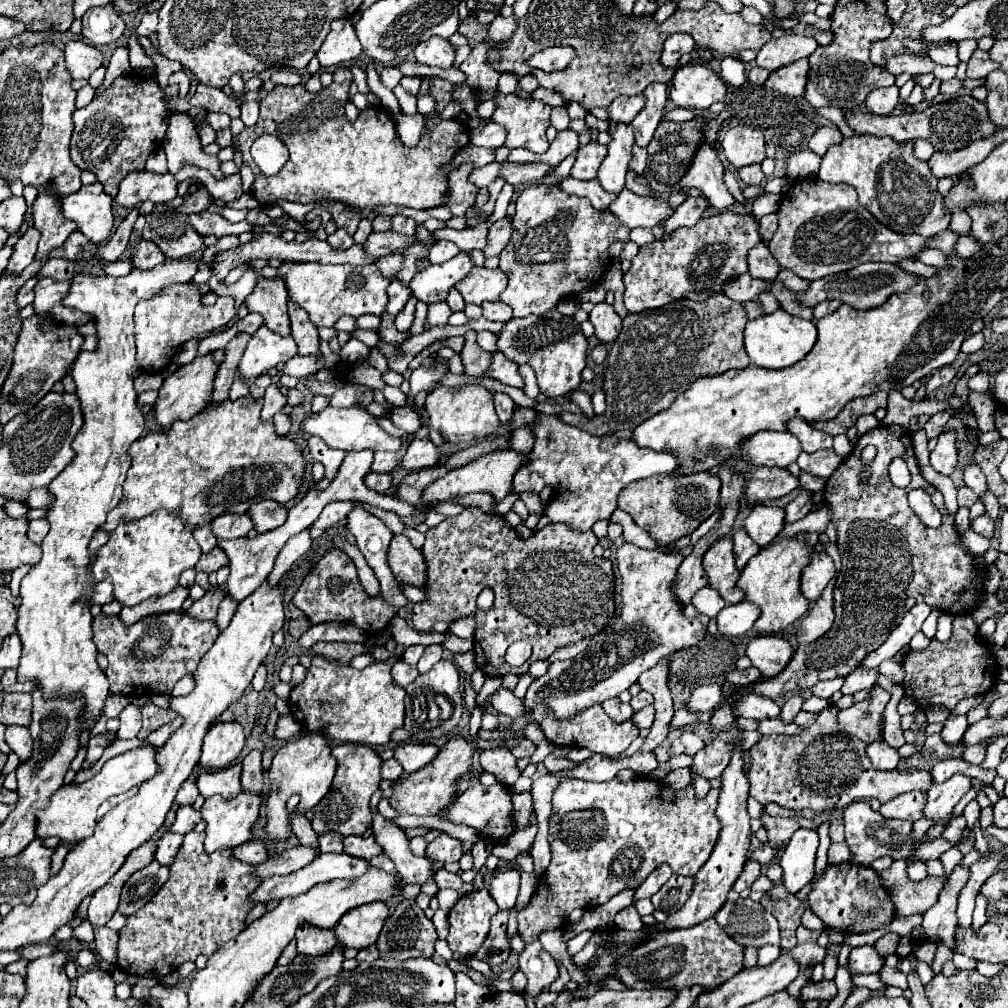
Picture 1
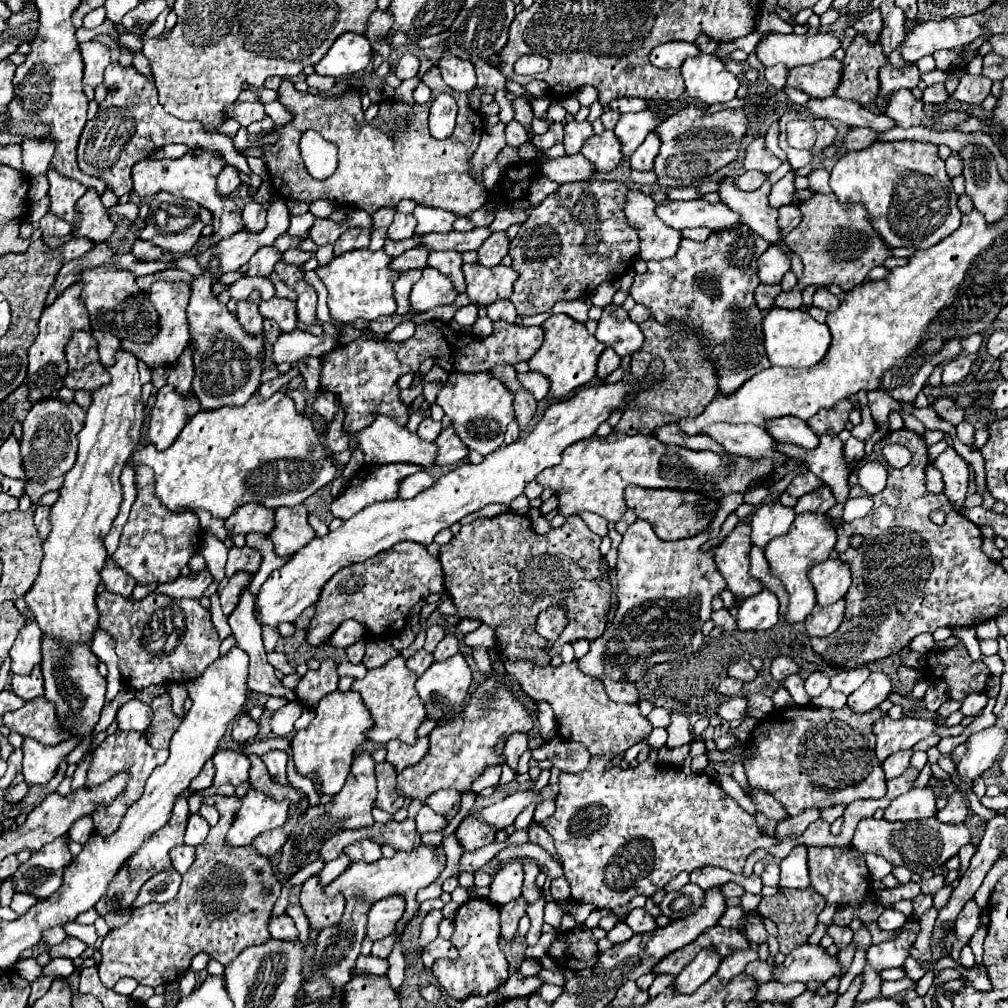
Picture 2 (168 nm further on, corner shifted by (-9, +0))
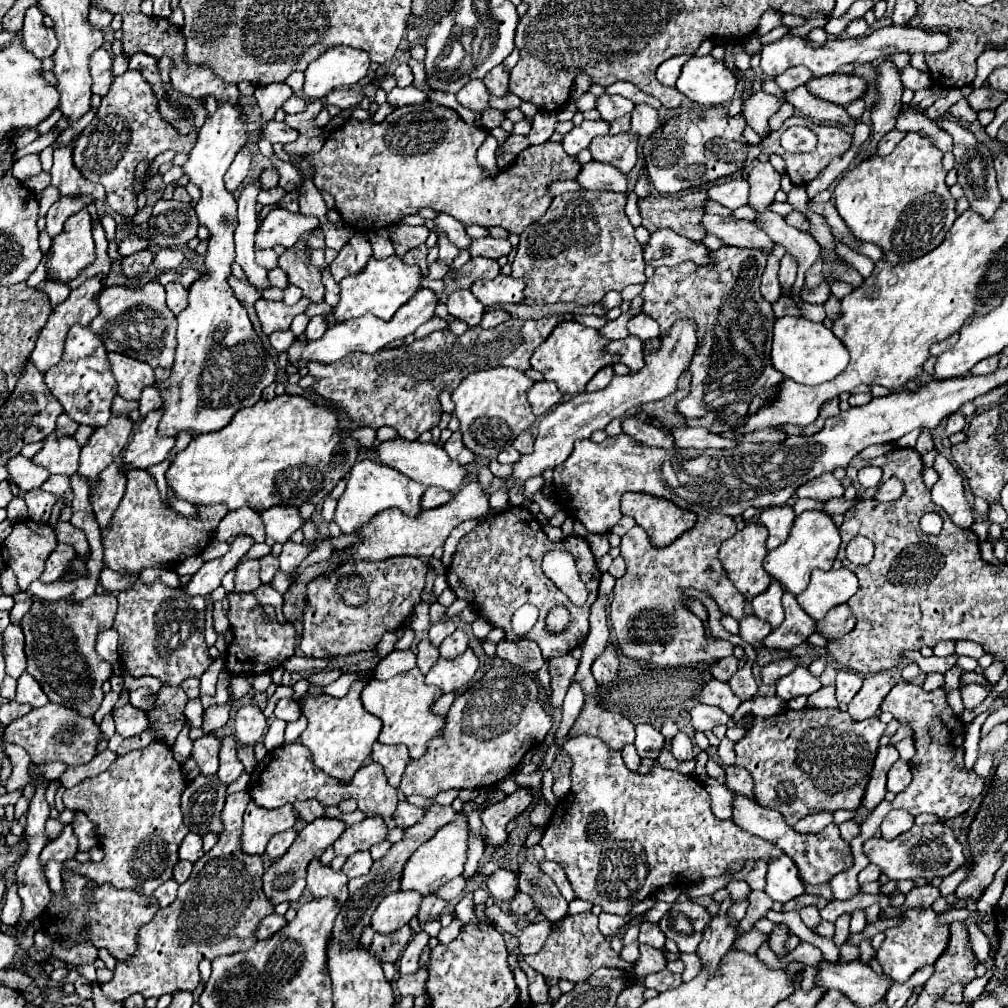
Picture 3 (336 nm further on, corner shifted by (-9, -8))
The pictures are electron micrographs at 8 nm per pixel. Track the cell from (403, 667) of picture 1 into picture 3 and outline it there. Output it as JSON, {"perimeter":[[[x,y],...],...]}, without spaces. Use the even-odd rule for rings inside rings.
{"perimeter":[[[428,639],[418,643],[418,669],[426,675],[430,671],[430,667],[440,659],[438,649],[432,647],[432,643]]]}

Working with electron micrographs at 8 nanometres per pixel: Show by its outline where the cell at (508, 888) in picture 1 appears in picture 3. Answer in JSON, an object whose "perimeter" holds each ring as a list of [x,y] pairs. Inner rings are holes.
{"perimeter":[[[498,869],[496,873],[492,873],[488,877],[486,885],[494,899],[510,901],[518,893],[518,873],[510,871],[510,869]]]}

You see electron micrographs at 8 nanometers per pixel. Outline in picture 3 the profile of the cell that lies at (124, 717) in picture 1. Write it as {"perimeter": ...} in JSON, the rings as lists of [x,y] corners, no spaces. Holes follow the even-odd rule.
{"perimeter":[[[130,703],[114,713],[114,723],[116,723],[116,733],[122,737],[134,737],[148,729],[146,713],[138,707],[132,707]]]}

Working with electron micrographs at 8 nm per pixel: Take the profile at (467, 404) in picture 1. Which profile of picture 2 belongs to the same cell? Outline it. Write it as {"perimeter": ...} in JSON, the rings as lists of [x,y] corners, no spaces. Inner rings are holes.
{"perimeter":[[[490,371],[484,373],[450,373],[446,385],[440,389],[436,403],[454,421],[454,429],[468,449],[488,455],[502,447],[508,423],[514,419],[512,391],[498,381]]]}

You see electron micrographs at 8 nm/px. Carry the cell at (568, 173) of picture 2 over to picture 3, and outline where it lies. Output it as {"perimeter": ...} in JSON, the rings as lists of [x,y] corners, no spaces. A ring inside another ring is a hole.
{"perimeter":[[[600,161],[586,163],[576,175],[576,181],[582,189],[604,189],[620,193],[626,193],[626,183],[628,183],[626,175],[622,175],[614,165]]]}

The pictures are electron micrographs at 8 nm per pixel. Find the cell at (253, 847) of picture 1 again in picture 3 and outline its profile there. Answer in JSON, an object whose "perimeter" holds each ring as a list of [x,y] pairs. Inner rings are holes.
{"perimeter":[[[294,829],[276,833],[276,835],[270,839],[268,847],[266,847],[266,857],[272,859],[272,861],[278,859],[278,857],[282,857],[282,855],[288,851],[288,847],[292,845],[294,839],[296,839],[296,831],[294,831]]]}

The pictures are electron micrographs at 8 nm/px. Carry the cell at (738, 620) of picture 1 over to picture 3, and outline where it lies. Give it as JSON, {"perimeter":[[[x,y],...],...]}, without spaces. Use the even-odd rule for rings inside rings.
{"perimeter":[[[772,579],[770,587],[752,599],[754,615],[758,619],[770,623],[772,629],[776,629],[784,621],[784,609],[780,605],[780,593],[784,593],[784,587],[780,585],[780,581]]]}

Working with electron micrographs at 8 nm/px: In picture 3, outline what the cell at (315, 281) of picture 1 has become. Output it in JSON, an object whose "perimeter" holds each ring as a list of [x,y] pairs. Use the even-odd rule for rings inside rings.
{"perimeter":[[[396,255],[386,259],[372,257],[360,273],[342,279],[338,285],[340,285],[340,301],[334,307],[336,321],[356,319],[366,313],[372,313],[384,321],[390,321],[398,311],[398,307],[404,305],[420,289],[420,269],[418,265],[412,265],[412,267],[406,265]]]}

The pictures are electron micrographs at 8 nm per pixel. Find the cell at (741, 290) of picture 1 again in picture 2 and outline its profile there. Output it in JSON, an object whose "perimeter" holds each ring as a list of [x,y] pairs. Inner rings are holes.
{"perimeter":[[[760,285],[756,289],[756,305],[766,311],[774,307],[774,299],[780,295],[780,285]]]}

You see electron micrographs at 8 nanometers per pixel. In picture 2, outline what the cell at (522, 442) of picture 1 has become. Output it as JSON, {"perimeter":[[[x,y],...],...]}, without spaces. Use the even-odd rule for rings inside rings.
{"perimeter":[[[552,315],[546,319],[544,327],[544,343],[528,361],[530,371],[538,371],[550,379],[550,395],[552,397],[566,397],[574,389],[586,385],[596,375],[596,363],[602,351],[606,349],[604,343],[596,341],[584,327],[584,323],[574,321],[568,315]]]}

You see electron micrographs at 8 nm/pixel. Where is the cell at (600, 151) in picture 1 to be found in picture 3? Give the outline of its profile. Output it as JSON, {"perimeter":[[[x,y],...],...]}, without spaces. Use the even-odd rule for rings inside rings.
{"perimeter":[[[602,135],[590,141],[590,153],[594,161],[612,163],[618,171],[628,173],[636,163],[638,139],[632,135]]]}

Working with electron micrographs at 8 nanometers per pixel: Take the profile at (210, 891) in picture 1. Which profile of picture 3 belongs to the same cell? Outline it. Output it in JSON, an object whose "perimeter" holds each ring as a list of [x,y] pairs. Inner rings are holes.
{"perimeter":[[[246,791],[226,797],[224,809],[220,813],[224,829],[218,837],[218,843],[194,863],[194,869],[192,869],[188,881],[182,883],[178,889],[178,899],[168,909],[158,909],[154,919],[138,929],[136,953],[126,961],[116,961],[116,967],[112,971],[114,973],[112,981],[102,985],[102,993],[108,999],[122,1001],[132,993],[142,993],[148,999],[148,997],[160,997],[164,993],[174,993],[176,989],[194,991],[196,985],[200,983],[198,963],[202,959],[214,961],[216,957],[222,957],[222,955],[234,955],[234,953],[248,951],[258,943],[254,933],[256,933],[260,921],[266,915],[274,913],[274,903],[268,901],[266,893],[262,891],[262,875],[264,875],[262,857],[240,851],[242,817],[244,817],[248,801],[250,801],[250,797]]]}

